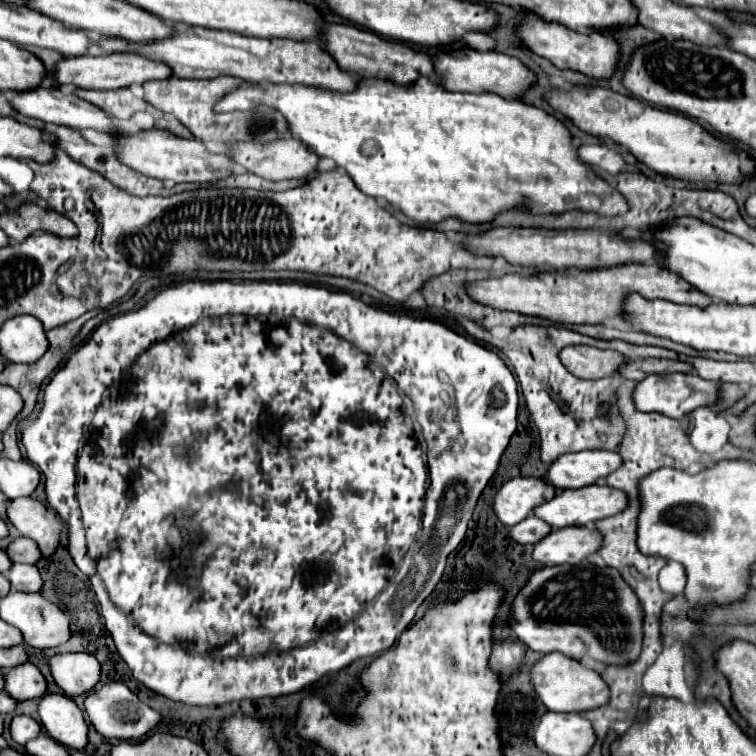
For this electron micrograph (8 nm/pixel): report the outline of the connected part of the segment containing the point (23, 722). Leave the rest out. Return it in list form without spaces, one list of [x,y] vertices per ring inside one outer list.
[[[27,715],[13,717],[13,721],[11,721],[11,737],[13,737],[15,743],[25,745],[27,741],[35,739],[39,733],[41,733],[41,725],[33,717],[27,717]]]

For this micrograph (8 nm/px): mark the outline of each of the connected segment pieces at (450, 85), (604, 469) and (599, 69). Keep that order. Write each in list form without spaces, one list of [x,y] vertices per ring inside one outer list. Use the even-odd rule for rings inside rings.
[[[459,49],[433,57],[433,63],[437,73],[441,75],[439,83],[449,91],[495,93],[503,99],[519,99],[527,89],[531,89],[537,83],[537,75],[529,67],[525,67],[517,57],[509,57],[497,51]]]
[[[579,451],[559,457],[549,465],[545,481],[557,489],[577,489],[605,479],[609,473],[619,469],[623,459],[617,451]]]
[[[531,11],[523,13],[523,23],[519,29],[519,37],[525,41],[525,45],[539,57],[549,59],[559,69],[573,69],[579,71],[591,79],[605,79],[609,81],[619,65],[621,53],[615,37],[611,33],[599,33],[593,31],[589,35],[581,35],[577,31],[571,31],[559,23],[547,23],[541,17],[537,17]]]

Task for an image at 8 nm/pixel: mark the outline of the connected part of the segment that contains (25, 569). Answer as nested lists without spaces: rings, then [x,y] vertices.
[[[15,563],[13,569],[9,569],[7,579],[11,581],[11,587],[15,591],[25,591],[25,593],[39,593],[43,587],[43,579],[39,575],[39,569],[35,565],[23,565]]]

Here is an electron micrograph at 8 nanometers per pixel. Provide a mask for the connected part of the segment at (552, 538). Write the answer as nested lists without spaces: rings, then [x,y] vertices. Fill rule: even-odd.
[[[563,527],[553,529],[533,549],[533,559],[543,565],[577,565],[601,547],[601,533],[595,527]]]

